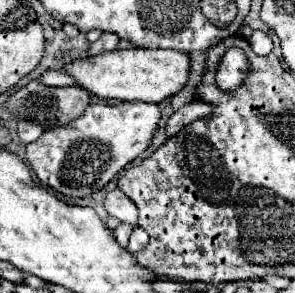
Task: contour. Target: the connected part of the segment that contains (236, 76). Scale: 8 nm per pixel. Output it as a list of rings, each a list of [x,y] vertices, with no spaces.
[[[229,50],[217,70],[217,86],[231,92],[247,78],[247,58],[241,50]]]

